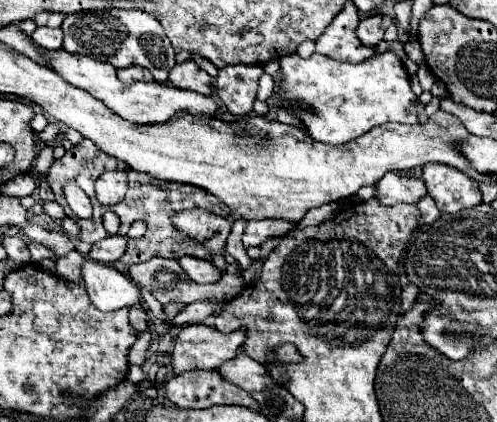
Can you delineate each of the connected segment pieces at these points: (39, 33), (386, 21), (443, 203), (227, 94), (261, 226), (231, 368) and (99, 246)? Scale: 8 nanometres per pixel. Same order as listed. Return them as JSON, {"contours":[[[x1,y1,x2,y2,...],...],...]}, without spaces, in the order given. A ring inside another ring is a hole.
{"contours":[[[37,28,33,32,33,40,47,50,61,50,63,32,59,28]],[[369,16,365,20,361,20,359,28,357,28,357,36,365,46,377,46,383,40,383,34,387,30,387,26,393,22,391,16]],[[427,164,423,166,421,178,427,186,427,194,441,212,457,214,459,210,481,204,479,184,461,170,445,164]],[[233,64,219,70,215,90,225,108,233,116,247,116,253,112,257,98,257,82,263,76,263,66]],[[251,220,247,222,247,230,243,234,243,244,245,248,249,246,261,246,267,238,275,236,285,236,295,224,287,220]],[[237,354,233,360,223,362,217,372,221,374,223,380,239,386,241,390,253,392,253,390,263,390,263,386,271,386,275,384,267,370,263,370,263,366,257,366,255,360,247,358,245,354]],[[107,236,91,246,89,258,97,260,97,262,111,264,111,262,117,262,125,254,125,248,127,248,125,236]]]}

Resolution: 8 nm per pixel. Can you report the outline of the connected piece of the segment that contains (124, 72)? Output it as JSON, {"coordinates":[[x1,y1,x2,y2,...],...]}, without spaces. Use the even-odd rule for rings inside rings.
{"coordinates":[[129,66,129,68,121,68,117,72,117,78,123,82,123,84,131,84,131,82,153,82,153,76,149,70,143,70,141,66]]}

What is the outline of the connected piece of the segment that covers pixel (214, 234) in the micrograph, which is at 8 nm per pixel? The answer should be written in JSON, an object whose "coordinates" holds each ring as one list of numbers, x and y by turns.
{"coordinates":[[193,208,193,210,175,212,171,216,171,224,175,230,183,232,187,238,203,244,207,248,207,252,211,254,211,262,219,270,225,270,227,262,225,262,223,250,227,244,227,236,231,232,229,220,225,220,217,214,211,214,207,210]]}

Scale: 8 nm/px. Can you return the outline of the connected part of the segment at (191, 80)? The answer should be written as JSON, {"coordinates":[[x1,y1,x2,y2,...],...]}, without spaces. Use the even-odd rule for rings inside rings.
{"coordinates":[[187,60,183,64,175,64,169,72,169,82,175,88,181,90,193,90,199,94,209,96,211,94,211,76,203,72,193,60]]}

